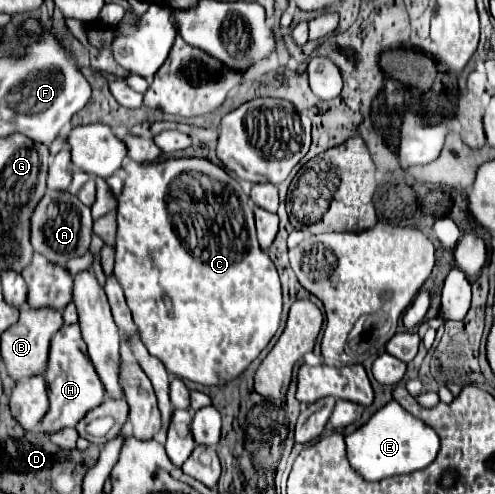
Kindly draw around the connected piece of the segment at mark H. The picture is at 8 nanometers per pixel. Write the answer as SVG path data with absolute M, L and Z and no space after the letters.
M64 324L50 342L50 356L46 368L46 388L48 388L48 412L40 422L44 434L60 432L64 428L74 428L84 412L96 408L104 400L104 386L100 386L100 378L88 360L88 352L84 342L80 340L80 326L78 324Z

